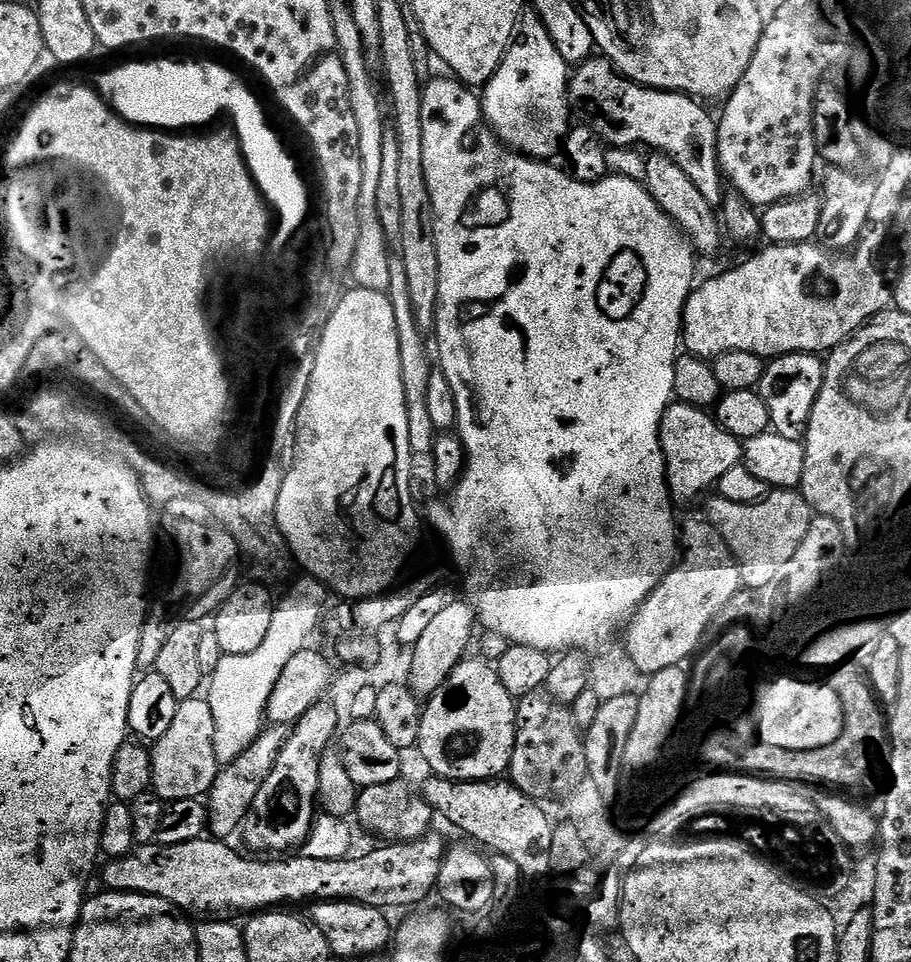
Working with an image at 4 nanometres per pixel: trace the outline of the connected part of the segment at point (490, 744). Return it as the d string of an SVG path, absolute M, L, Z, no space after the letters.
M465 658L446 678L444 685L437 692L427 697L422 711L422 730L418 753L428 763L429 773L442 780L494 780L508 772L508 763L514 754L514 738L516 737L516 705L517 701L502 686L502 678L498 678L495 667L487 659L472 660Z

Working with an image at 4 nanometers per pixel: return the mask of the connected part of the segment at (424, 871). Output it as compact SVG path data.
M435 834L411 840L406 844L388 842L383 846L376 846L380 848L366 853L365 856L353 855L343 860L323 860L303 854L276 858L280 860L255 860L252 856L235 852L230 845L232 844L223 839L215 838L201 838L181 844L141 844L125 856L107 861L103 887L113 892L137 892L157 896L188 914L256 914L261 910L288 906L291 900L296 904L303 900L352 900L355 904L365 904L381 910L411 909L413 906L423 905L420 903L428 895L433 895L446 851L443 838Z

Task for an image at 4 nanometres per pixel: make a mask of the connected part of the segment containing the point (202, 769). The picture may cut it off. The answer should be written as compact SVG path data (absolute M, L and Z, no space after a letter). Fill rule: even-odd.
M193 698L177 703L174 722L170 722L170 730L155 741L152 748L152 788L165 802L207 797L216 780L218 761L214 750L214 714L210 710L207 699Z

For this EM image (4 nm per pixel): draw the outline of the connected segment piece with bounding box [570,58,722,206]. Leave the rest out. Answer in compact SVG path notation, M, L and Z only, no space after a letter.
M593 58L575 69L570 80L570 104L580 111L583 127L592 128L594 134L604 141L605 145L617 144L620 148L628 148L631 144L649 144L657 153L669 156L698 186L702 198L713 206L719 205L722 199L722 173L720 161L716 159L717 121L707 112L701 101L684 95L683 92L665 92L658 88L645 88L643 84L635 84L626 76L621 76L616 65L607 58Z

